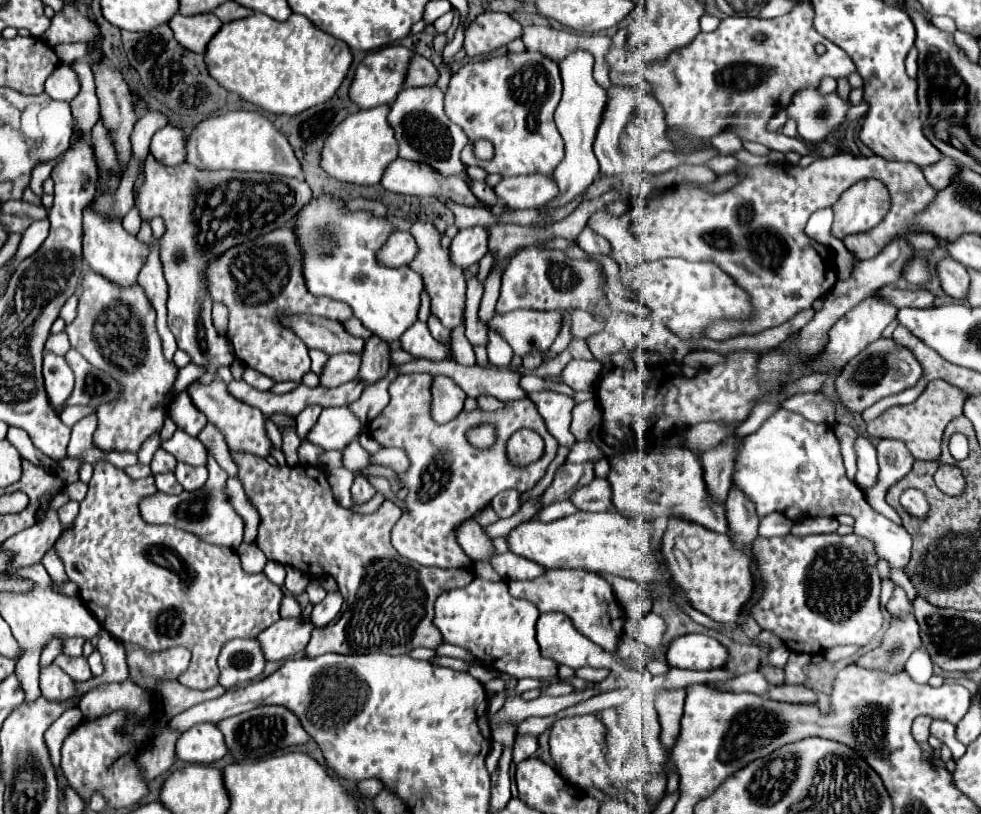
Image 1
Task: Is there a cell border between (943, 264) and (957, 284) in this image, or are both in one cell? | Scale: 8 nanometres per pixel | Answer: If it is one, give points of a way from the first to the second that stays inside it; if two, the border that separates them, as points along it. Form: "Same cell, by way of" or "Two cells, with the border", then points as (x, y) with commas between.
Same cell, by way of (946, 276)

